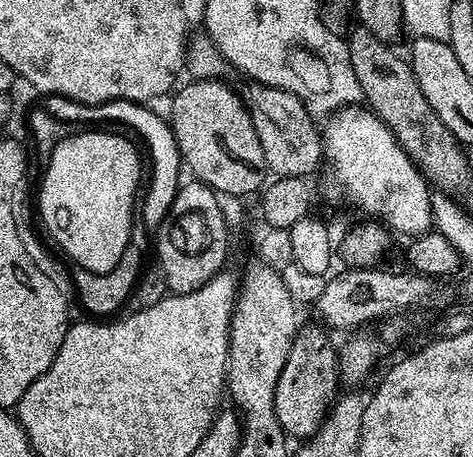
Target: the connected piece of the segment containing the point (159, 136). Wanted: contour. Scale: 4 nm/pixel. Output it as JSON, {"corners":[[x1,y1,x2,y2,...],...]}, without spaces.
{"corners":[[100,102,95,107,81,106,81,118,85,124,105,124,109,122,122,122,125,126,130,126,139,137,145,141,145,146,149,149,149,158,147,154,147,162,153,165,153,175,148,175,147,186,149,182,149,191,144,191,143,202,149,206,161,206,167,208,175,200,177,188,182,181,183,163,181,153,179,152,179,144,173,135,173,127,169,125,164,117,161,118,155,111,149,110,148,105,140,102]]}

